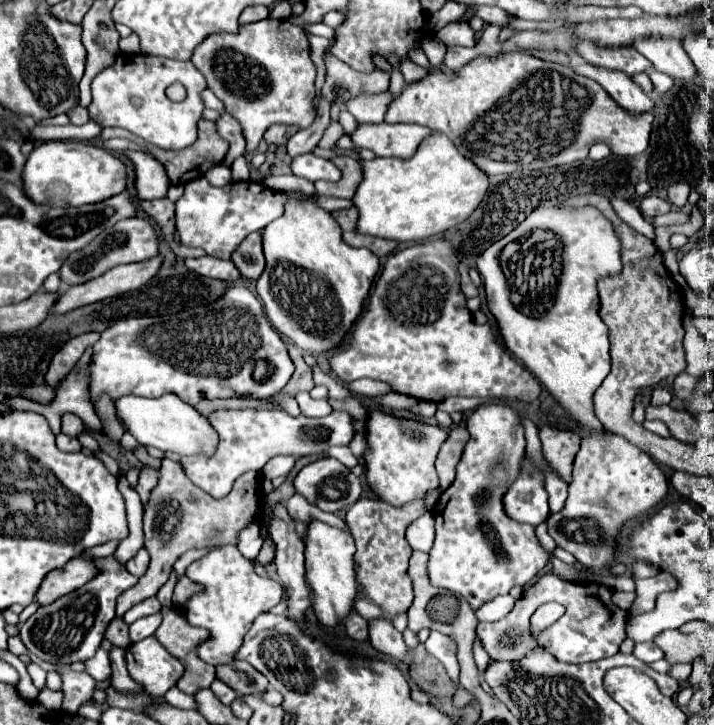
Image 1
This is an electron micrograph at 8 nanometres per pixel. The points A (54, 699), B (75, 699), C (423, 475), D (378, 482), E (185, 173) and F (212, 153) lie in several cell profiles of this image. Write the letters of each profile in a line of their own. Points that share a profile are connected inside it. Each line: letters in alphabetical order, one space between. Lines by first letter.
A
B
C D
E F

